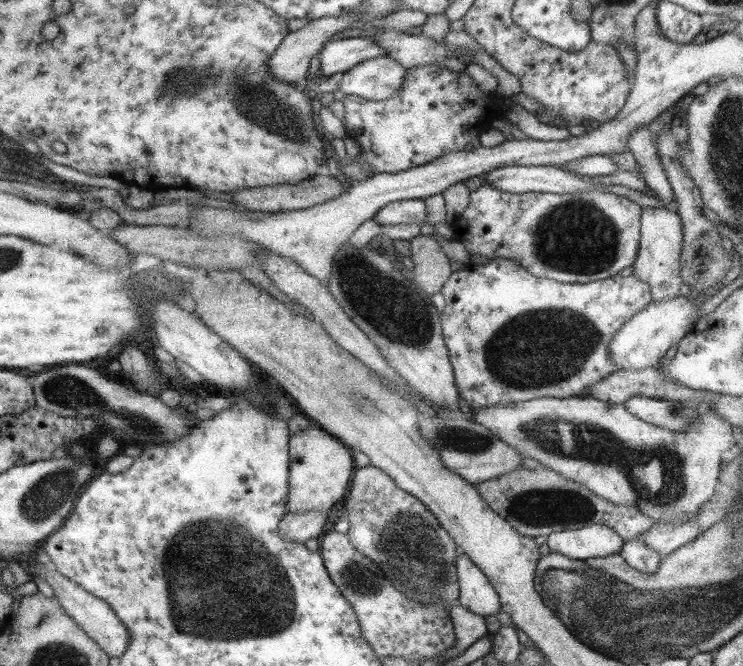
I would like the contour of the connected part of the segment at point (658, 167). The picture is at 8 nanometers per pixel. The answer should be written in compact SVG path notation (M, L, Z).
M644 124L642 128L636 128L630 134L626 150L633 152L636 164L639 164L647 192L655 198L662 200L664 202L663 207L672 209L673 190L658 158L657 148L652 140L652 133L648 124Z

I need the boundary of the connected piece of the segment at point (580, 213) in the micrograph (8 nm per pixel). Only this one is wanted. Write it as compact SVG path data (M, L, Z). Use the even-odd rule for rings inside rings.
M484 184L471 192L470 204L454 220L453 227L456 240L462 242L469 253L480 254L488 259L514 259L538 278L587 284L614 277L622 269L635 264L641 239L642 211L642 207L628 197L606 191L514 194Z

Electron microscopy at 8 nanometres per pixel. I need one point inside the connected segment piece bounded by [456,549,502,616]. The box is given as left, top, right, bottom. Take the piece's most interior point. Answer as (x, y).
(477, 595)

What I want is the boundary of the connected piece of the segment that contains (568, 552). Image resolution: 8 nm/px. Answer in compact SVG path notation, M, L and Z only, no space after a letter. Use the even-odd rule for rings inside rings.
M591 524L576 530L562 530L548 535L551 551L559 552L572 560L608 557L622 550L624 539L616 531L601 524Z

